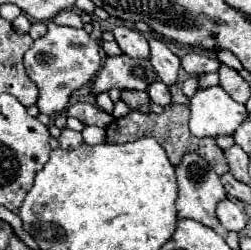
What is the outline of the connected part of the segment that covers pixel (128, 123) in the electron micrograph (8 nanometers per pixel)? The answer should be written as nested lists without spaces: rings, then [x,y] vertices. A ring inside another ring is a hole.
[[[169,105],[161,115],[131,111],[129,115],[115,119],[107,127],[107,143],[127,143],[127,141],[137,141],[139,137],[155,137],[159,141],[159,145],[165,149],[165,153],[167,153],[167,157],[169,157],[169,161],[171,161],[173,167],[177,167],[181,163],[181,157],[185,153],[197,153],[197,155],[201,155],[215,169],[217,175],[223,175],[227,171],[223,151],[217,147],[215,139],[193,137],[189,133],[187,121],[189,121],[189,107],[187,105]]]

